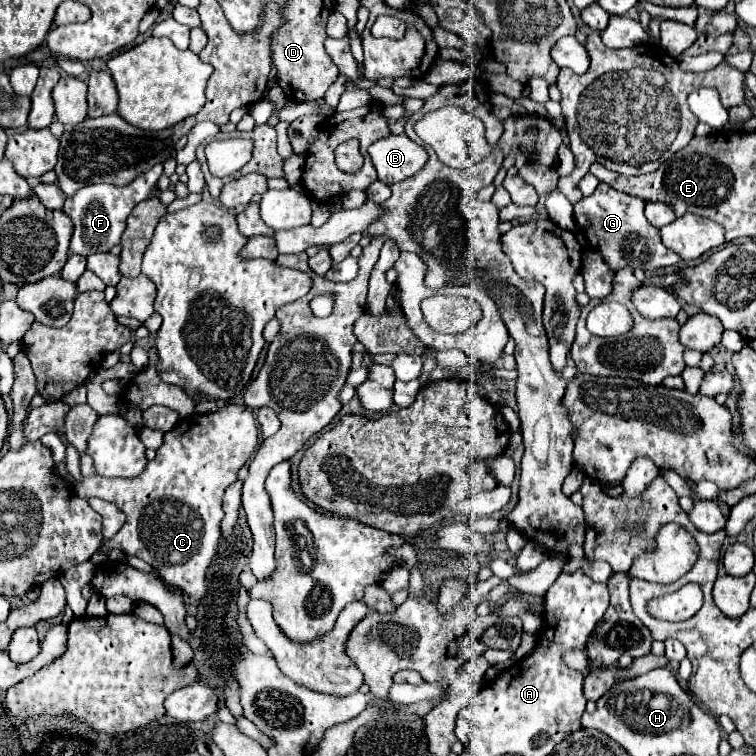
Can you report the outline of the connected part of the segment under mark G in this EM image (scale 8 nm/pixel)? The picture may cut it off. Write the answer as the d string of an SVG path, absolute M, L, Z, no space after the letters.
M603 182L589 198L583 198L581 202L575 204L575 222L579 230L587 236L591 248L597 248L605 256L607 264L613 270L621 268L655 270L681 262L681 258L675 252L669 252L663 246L659 230L647 222L643 206L645 202L641 198L619 192Z

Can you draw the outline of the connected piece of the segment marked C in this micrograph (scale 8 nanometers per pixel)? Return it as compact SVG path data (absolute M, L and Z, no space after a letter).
M227 404L215 414L191 414L179 424L165 432L163 444L157 450L153 462L135 478L83 478L75 484L75 492L83 498L101 498L117 504L125 514L125 526L107 542L107 548L121 548L127 556L137 556L151 564L157 574L169 582L177 584L191 600L203 602L207 596L207 568L213 560L219 536L219 522L223 516L221 498L227 486L237 480L239 468L243 468L259 444L259 430L251 408L239 404Z

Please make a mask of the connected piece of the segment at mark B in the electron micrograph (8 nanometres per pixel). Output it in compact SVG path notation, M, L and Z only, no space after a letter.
M391 134L377 140L369 146L369 156L379 174L379 180L387 186L415 176L427 162L427 152L423 146L413 142L407 134Z

